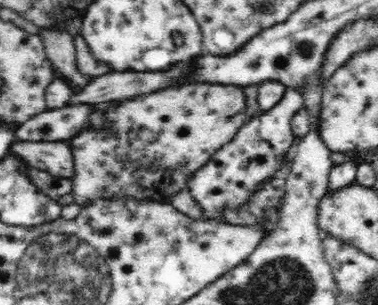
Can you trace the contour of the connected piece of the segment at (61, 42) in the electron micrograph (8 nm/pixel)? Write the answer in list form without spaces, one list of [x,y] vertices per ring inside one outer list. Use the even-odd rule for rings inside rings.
[[[42,28],[38,35],[42,39],[48,60],[58,69],[61,78],[82,88],[92,82],[92,78],[82,75],[78,70],[76,48],[69,31],[48,31]]]

